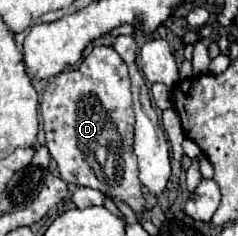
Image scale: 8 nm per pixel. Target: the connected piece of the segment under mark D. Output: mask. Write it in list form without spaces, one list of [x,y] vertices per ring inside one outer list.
[[[96,45],[76,71],[50,79],[40,103],[46,145],[66,183],[98,189],[128,203],[134,213],[144,211],[136,155],[132,151],[134,111],[130,77],[124,59],[114,47]]]

